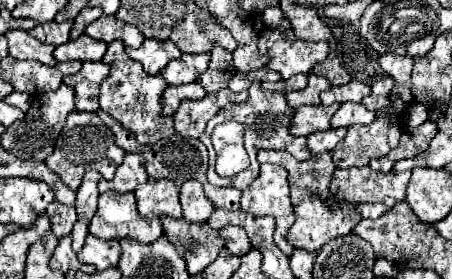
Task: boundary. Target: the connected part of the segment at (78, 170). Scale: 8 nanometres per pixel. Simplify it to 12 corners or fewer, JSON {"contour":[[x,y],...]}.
{"contour":[[72,111],[46,165],[76,191],[112,179],[124,151],[96,113]]}

